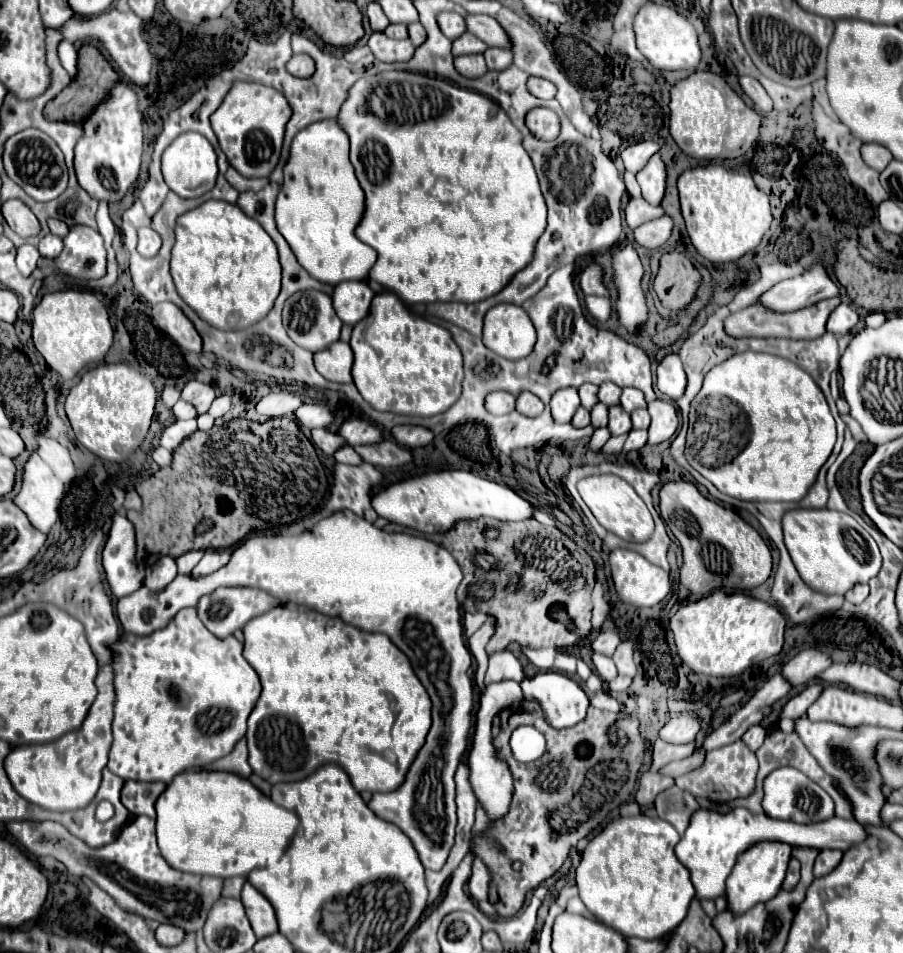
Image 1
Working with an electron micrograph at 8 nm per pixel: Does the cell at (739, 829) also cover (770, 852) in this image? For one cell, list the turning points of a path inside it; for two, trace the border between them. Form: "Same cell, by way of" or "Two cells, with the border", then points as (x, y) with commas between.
Two cells, with the border (725, 894), (726, 879), (737, 865), (738, 857), (741, 857), (748, 849), (763, 842), (788, 844), (792, 848)

